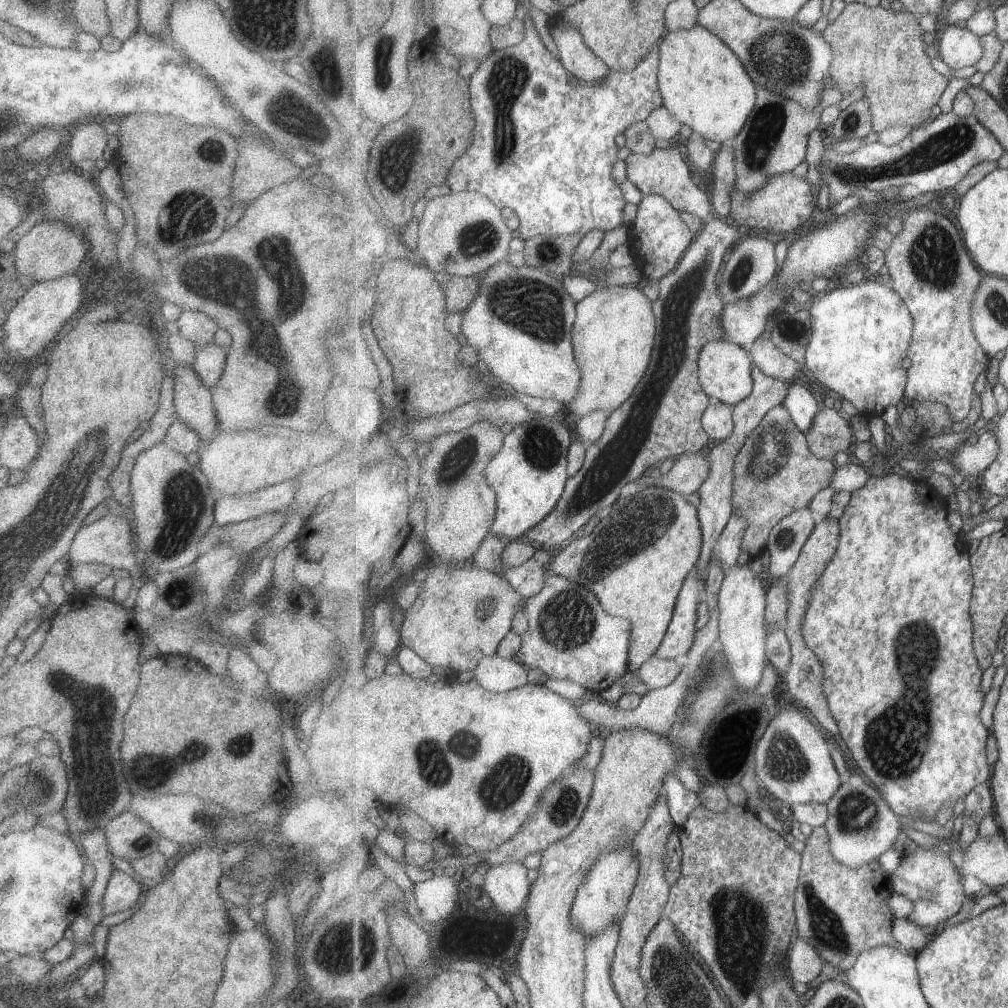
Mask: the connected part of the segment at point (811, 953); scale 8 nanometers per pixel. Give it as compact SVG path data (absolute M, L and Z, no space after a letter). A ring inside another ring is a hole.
M796 937L789 947L787 970L795 982L807 984L823 972L825 961L815 946Z

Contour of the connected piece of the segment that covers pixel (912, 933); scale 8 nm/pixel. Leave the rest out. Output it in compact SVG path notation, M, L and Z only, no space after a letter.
M970 897L970 899L970 902L964 910L955 914L955 916L951 916L951 918L946 920L943 924L939 924L935 930L933 930L933 928L921 928L921 926L917 926L907 918L894 918L893 928L891 929L893 938L903 948L911 950L914 953L919 953L933 936L942 933L947 926L954 926L955 924L966 921L965 911L971 912L974 903L974 897Z

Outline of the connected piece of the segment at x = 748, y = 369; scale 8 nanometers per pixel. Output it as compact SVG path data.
M723 340L709 342L702 349L700 358L696 362L699 370L698 380L711 399L722 401L735 408L753 393L752 370L755 364L751 358L751 352L741 346Z

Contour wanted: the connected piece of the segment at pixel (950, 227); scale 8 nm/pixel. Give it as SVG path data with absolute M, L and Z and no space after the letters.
M926 206L909 210L902 220L901 231L892 235L892 241L883 253L888 268L885 280L893 291L902 296L914 319L914 334L906 353L911 366L906 370L908 384L902 402L905 405L913 401L943 404L951 419L960 422L970 414L974 404L975 380L986 370L990 358L978 342L970 320L974 294L978 292L985 274L970 256L959 228L950 219L950 216L941 216L939 210L931 212L931 208Z

